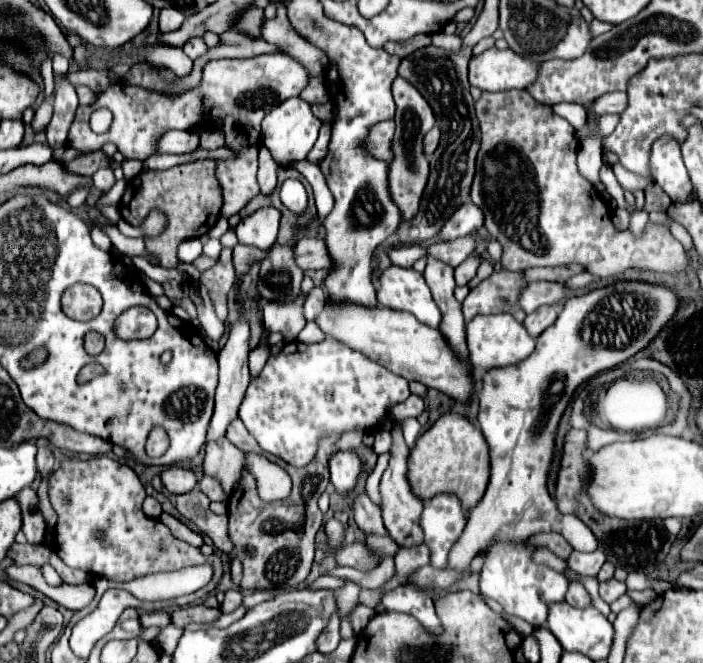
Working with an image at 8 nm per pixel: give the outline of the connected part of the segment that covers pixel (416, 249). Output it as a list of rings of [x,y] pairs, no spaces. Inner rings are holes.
[[[421,245],[397,246],[390,249],[388,255],[393,265],[403,268],[411,268],[417,260],[427,256],[426,248]]]

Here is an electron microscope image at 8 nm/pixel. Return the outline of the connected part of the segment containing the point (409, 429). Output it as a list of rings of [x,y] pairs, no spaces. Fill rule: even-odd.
[[[416,418],[402,420],[402,432],[404,432],[404,440],[406,440],[408,448],[414,448],[414,442],[416,442],[416,438],[420,434],[420,428],[422,426],[420,426],[420,422]]]

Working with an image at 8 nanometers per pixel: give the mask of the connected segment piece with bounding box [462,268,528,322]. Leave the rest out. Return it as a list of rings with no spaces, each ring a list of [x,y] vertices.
[[[506,268],[492,272],[492,276],[472,288],[462,302],[466,322],[472,320],[476,314],[512,312],[518,306],[516,300],[526,286],[528,280],[524,280],[524,272],[508,272]]]

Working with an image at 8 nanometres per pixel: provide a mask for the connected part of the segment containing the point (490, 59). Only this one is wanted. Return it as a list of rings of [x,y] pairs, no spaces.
[[[490,48],[470,60],[470,84],[486,90],[500,92],[512,88],[526,88],[536,80],[536,62],[516,56],[516,52]]]

